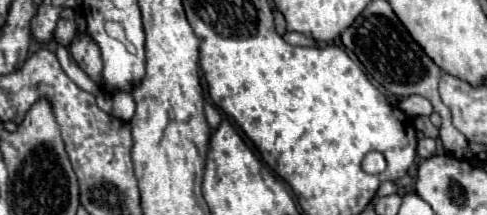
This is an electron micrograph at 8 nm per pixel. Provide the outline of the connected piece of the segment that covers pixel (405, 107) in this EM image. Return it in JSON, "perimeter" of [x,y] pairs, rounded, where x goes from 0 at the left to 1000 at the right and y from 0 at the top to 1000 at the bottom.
{"perimeter":[[[840,447],[840,456],[828,456],[819,474],[819,502],[840,540],[840,549],[852,549],[852,540],[881,540],[889,521],[889,493],[881,465],[873,465],[869,447]]]}

